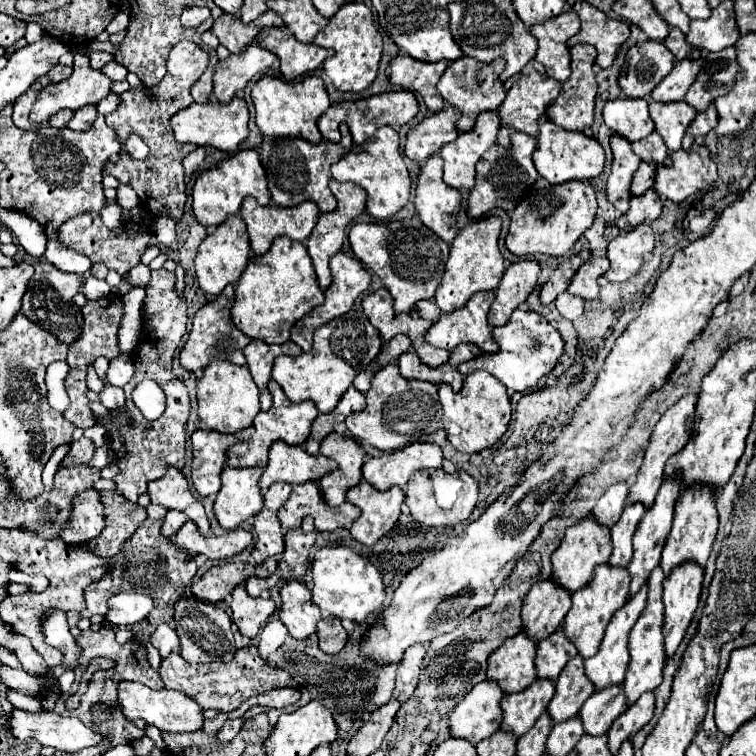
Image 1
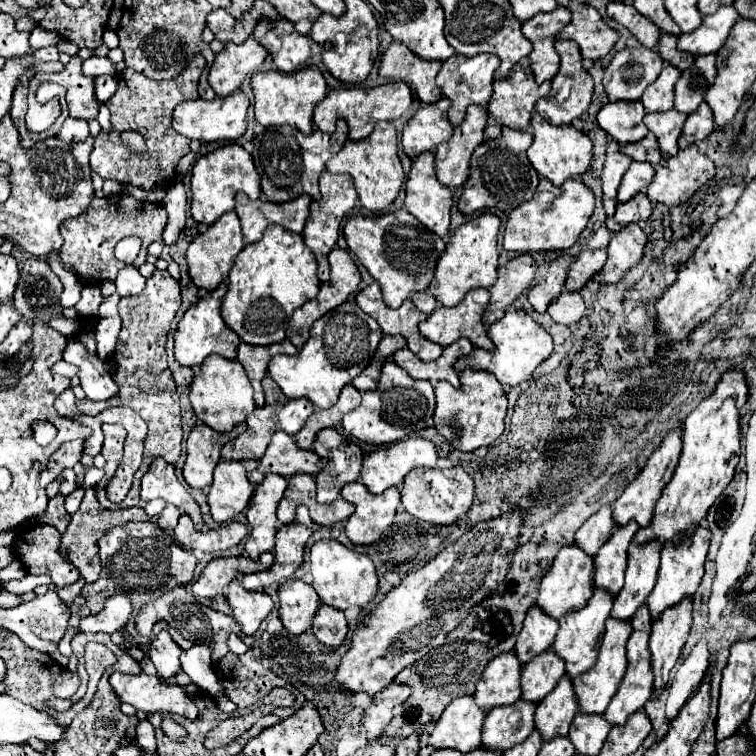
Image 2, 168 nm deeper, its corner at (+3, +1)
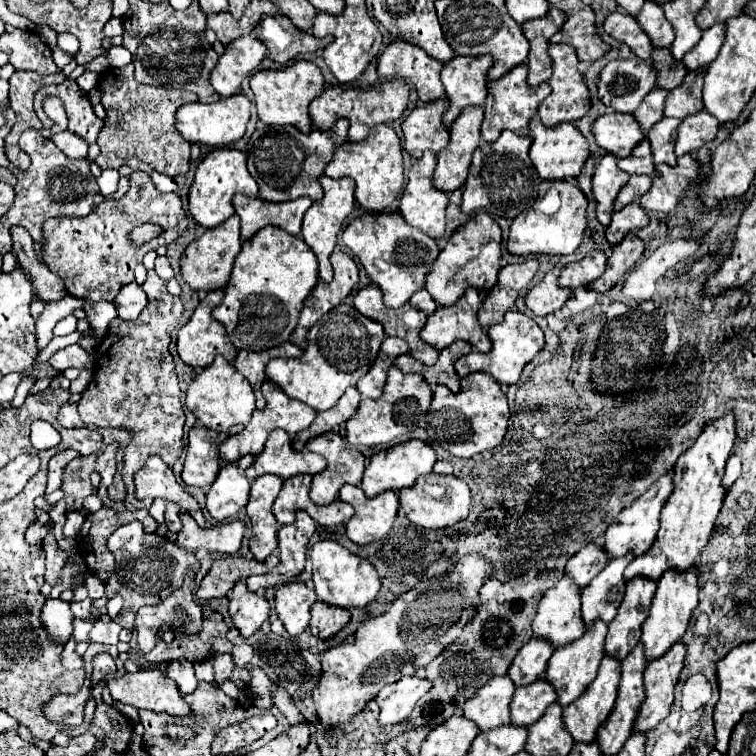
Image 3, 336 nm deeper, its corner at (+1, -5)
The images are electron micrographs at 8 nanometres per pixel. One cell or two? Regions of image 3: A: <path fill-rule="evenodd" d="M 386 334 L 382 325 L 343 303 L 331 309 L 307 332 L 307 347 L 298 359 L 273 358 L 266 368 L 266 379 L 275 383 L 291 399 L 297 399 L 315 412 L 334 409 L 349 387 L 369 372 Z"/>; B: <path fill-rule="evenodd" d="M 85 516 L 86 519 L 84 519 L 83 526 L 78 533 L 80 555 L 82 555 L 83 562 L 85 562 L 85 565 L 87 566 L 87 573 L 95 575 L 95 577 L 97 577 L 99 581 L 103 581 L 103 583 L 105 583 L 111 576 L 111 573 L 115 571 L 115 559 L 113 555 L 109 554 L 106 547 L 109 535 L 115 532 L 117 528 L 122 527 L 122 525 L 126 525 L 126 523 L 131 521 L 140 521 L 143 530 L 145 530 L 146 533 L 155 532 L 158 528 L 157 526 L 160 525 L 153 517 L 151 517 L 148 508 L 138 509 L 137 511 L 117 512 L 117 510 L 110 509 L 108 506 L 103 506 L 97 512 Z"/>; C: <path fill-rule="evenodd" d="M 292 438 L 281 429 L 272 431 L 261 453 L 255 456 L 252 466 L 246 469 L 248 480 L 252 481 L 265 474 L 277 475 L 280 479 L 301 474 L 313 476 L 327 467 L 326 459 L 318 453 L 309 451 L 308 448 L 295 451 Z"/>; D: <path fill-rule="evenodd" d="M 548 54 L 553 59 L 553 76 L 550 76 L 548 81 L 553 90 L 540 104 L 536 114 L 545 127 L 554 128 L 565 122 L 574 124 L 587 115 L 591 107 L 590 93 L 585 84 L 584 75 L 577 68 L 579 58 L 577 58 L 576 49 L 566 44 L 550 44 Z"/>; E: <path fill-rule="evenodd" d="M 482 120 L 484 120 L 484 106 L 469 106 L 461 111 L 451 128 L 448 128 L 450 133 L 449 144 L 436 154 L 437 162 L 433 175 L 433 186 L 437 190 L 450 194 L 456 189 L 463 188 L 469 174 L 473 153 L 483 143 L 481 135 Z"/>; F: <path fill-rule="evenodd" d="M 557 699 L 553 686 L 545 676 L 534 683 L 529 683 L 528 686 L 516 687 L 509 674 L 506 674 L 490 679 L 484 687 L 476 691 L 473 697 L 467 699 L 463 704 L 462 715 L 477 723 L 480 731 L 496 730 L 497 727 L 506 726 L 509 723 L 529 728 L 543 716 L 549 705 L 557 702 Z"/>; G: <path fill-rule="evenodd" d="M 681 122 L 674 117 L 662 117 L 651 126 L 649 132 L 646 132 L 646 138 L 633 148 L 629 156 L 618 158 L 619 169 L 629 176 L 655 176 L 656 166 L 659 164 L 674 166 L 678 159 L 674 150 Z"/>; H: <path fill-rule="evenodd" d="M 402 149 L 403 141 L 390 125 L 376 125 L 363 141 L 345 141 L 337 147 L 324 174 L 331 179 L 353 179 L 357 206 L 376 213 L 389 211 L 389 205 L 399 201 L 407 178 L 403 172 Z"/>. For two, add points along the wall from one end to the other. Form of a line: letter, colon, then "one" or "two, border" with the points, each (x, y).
A: one
B: one
C: one
D: one
E: one
F: two, border (516, 687), (509, 704), (511, 722)
G: two, border (646, 137), (652, 153), (652, 160), (656, 165)
H: one

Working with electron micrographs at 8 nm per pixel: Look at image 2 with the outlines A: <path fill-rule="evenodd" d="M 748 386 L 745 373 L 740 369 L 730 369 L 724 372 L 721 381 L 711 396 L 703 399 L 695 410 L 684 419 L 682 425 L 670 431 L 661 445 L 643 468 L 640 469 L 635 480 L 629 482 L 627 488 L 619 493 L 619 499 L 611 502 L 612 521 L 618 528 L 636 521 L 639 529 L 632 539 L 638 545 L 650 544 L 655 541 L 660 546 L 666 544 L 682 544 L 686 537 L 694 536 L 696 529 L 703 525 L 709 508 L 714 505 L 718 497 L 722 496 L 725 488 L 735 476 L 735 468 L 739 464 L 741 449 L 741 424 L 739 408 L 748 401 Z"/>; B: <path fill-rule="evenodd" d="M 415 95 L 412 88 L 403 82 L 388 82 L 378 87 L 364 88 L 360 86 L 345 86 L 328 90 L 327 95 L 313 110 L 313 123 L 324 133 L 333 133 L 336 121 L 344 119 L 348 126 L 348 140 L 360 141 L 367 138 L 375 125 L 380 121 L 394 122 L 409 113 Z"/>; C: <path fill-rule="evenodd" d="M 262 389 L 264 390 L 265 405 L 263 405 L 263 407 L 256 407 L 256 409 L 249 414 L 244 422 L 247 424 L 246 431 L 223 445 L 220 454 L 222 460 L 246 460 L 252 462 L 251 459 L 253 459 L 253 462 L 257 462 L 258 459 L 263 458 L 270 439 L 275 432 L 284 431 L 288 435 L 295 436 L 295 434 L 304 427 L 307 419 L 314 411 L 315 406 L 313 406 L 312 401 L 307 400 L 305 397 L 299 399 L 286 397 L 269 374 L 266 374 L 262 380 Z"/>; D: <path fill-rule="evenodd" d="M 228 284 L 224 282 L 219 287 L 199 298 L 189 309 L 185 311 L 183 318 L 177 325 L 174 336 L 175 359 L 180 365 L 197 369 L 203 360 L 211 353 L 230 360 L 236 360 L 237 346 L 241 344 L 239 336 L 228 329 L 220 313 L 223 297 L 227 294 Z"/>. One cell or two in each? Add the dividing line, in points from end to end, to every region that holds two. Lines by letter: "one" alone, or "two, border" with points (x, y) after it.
A: two, border (681, 425), (681, 450), (678, 462), (655, 503), (651, 523), (639, 528)
B: one
C: one
D: one

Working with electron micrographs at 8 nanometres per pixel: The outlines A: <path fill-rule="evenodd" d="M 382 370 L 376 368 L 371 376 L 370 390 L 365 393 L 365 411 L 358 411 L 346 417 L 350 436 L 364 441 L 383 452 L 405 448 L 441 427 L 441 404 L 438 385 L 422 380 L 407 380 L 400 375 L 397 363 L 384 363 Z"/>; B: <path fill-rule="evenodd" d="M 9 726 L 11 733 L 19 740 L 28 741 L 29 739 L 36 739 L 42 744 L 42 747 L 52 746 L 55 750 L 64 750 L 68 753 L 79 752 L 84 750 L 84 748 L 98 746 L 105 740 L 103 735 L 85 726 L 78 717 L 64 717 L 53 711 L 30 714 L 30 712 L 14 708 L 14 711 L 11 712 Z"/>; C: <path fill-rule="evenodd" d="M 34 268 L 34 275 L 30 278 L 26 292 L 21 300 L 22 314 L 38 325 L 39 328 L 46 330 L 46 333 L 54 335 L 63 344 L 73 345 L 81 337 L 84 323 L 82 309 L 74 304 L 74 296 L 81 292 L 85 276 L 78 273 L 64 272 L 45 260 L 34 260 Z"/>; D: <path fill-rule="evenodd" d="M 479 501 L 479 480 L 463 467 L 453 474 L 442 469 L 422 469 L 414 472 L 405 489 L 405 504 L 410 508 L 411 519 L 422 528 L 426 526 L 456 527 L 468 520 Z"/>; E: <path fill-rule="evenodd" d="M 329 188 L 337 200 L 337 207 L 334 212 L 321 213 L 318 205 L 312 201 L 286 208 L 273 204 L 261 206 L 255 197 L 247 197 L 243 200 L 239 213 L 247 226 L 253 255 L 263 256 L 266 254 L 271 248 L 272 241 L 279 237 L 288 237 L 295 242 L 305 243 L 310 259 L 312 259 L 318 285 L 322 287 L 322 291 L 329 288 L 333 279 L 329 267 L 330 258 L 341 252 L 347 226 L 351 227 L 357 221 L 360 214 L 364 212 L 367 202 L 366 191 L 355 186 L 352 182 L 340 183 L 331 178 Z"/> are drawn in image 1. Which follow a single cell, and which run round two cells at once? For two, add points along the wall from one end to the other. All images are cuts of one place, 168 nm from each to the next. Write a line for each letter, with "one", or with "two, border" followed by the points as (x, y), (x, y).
A: one
B: one
C: one
D: one
E: two, border (320, 212), (313, 227), (305, 242)

